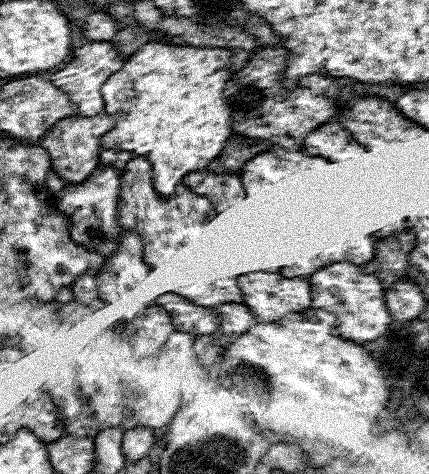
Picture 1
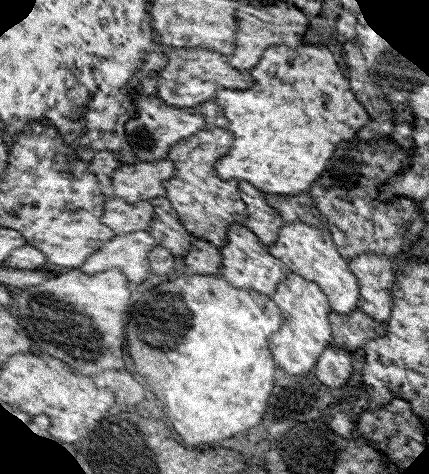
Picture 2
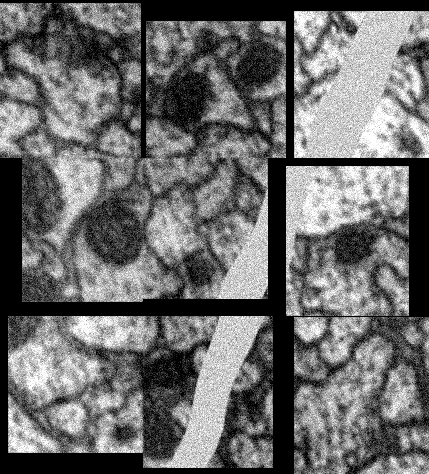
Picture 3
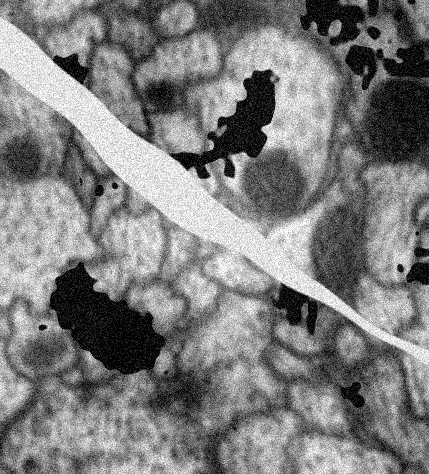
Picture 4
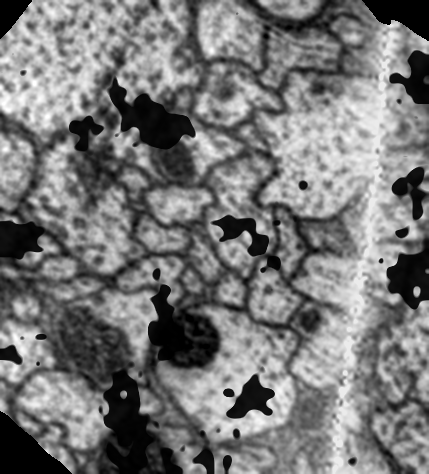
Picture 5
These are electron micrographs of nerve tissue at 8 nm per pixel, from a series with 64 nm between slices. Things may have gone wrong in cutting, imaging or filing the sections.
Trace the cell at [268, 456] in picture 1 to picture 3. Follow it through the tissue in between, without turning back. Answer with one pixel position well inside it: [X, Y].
[52, 265]

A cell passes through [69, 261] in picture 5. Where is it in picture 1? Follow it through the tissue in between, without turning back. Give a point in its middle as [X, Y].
[136, 445]

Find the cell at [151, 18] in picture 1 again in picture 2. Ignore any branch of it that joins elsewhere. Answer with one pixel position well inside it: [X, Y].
[344, 24]

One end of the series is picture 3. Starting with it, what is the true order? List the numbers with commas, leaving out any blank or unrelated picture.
3, 4, 5, 2, 1

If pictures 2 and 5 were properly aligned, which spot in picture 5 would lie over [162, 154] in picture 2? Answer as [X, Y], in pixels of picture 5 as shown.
[197, 177]

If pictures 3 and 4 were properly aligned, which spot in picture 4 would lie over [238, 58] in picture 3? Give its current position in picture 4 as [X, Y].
[63, 364]

